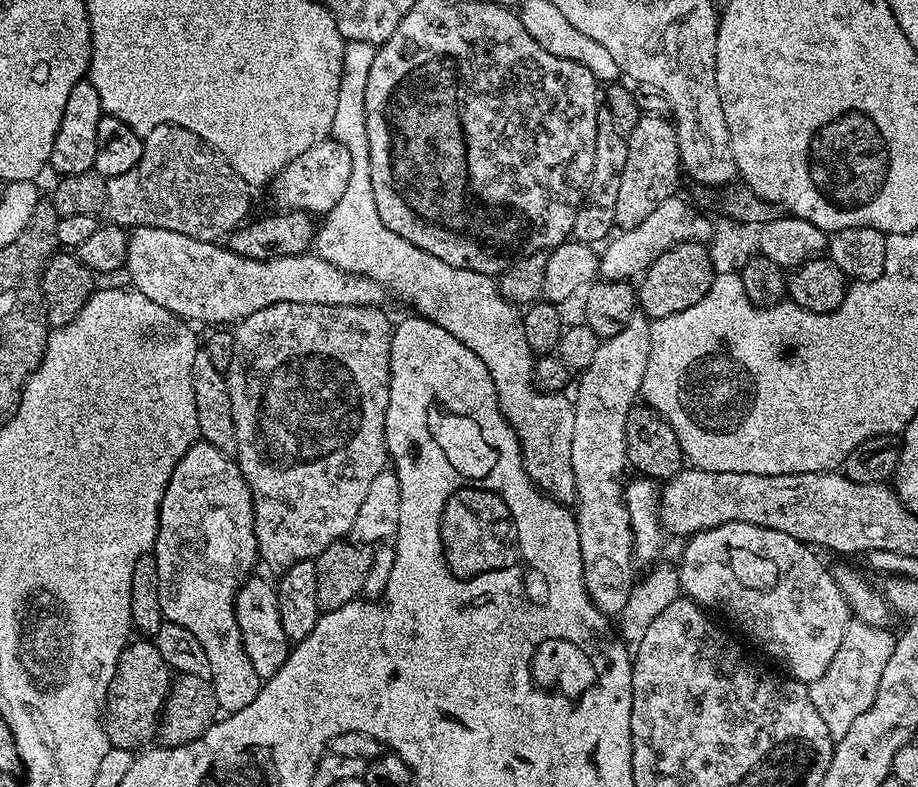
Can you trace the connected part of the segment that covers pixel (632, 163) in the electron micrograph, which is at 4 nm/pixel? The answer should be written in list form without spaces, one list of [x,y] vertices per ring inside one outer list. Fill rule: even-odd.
[[[641,115],[638,126],[626,137],[626,166],[622,166],[622,182],[618,182],[618,202],[612,211],[621,229],[638,226],[662,202],[677,195],[676,187],[682,177],[680,151],[676,141],[676,126],[668,116]]]

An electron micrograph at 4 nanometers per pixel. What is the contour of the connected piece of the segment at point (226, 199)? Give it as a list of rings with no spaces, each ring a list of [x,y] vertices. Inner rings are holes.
[[[173,124],[154,126],[154,130],[150,130],[150,134],[143,137],[143,141],[144,149],[142,150],[142,158],[138,158],[138,166],[134,166],[134,170],[126,170],[126,174],[107,177],[106,194],[108,195],[108,203],[106,208],[109,213],[112,211],[112,216],[110,216],[111,223],[119,224],[125,230],[141,228],[141,226],[154,226],[162,230],[174,230],[178,234],[186,234],[186,238],[198,238],[199,240],[211,240],[213,242],[227,237],[235,228],[245,223],[250,214],[248,213],[248,203],[252,200],[251,194],[248,193],[251,192],[250,186],[228,165],[223,156],[209,148],[203,140],[198,139],[190,130],[186,130],[182,126],[174,126]]]

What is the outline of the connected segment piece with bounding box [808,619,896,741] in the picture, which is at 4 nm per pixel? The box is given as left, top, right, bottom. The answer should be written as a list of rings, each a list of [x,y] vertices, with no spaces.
[[[853,619],[842,638],[842,646],[838,646],[838,654],[834,654],[830,666],[826,666],[826,674],[808,685],[810,698],[814,706],[818,706],[818,714],[822,714],[822,722],[826,722],[826,730],[830,730],[833,741],[842,739],[846,730],[854,726],[854,718],[866,714],[875,702],[882,672],[896,645],[896,636],[888,631],[887,627],[875,628]]]

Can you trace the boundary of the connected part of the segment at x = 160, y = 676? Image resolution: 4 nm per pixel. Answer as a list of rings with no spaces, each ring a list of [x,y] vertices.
[[[148,638],[136,639],[129,642],[120,655],[102,717],[109,745],[129,750],[143,749],[157,739],[160,717],[174,679],[162,654],[158,654],[155,642]]]

